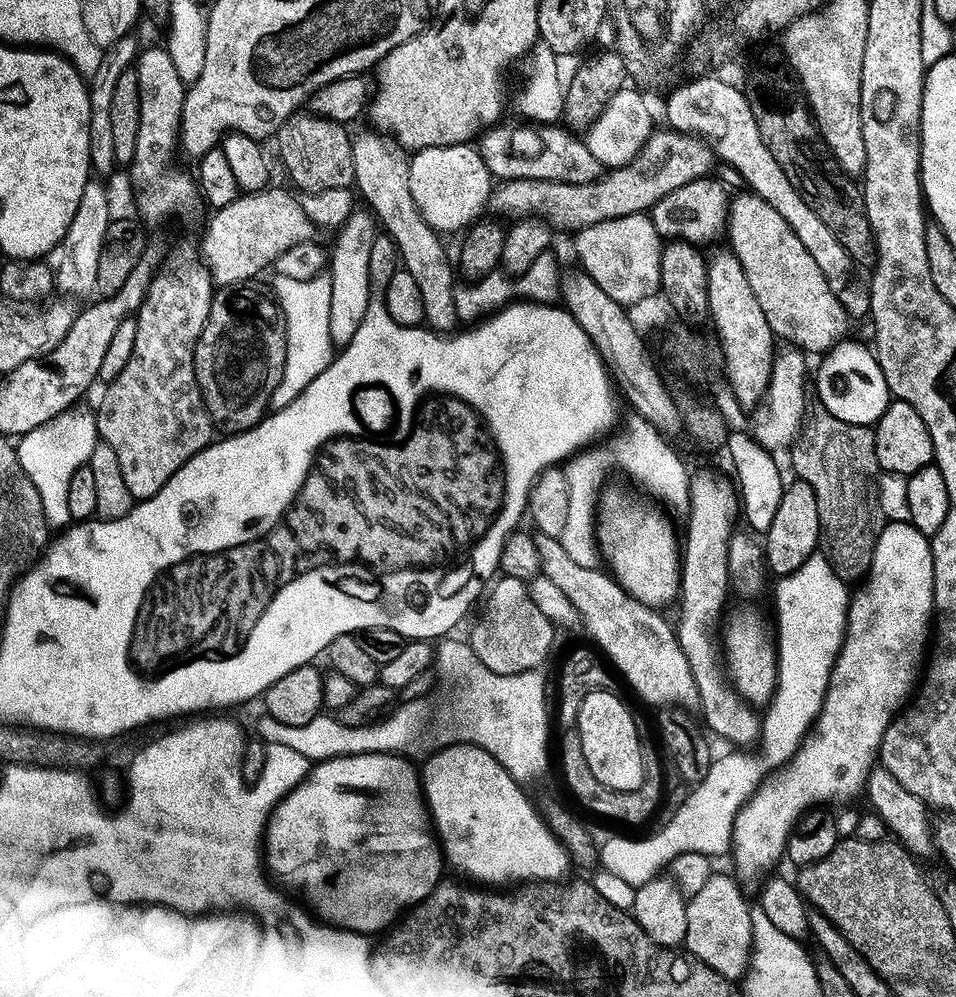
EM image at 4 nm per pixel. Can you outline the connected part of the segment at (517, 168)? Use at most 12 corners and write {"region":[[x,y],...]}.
{"region":[[548,126],[533,156],[500,128],[479,137],[497,181],[592,184],[604,167],[564,126]]}

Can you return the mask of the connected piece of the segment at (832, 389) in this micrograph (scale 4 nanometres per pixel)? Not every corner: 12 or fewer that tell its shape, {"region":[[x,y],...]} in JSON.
{"region":[[873,349],[828,356],[816,372],[823,411],[872,426],[890,393]]}

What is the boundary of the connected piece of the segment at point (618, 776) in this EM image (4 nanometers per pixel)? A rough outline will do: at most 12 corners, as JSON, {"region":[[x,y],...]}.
{"region":[[590,690],[574,719],[596,777],[633,792],[644,744],[613,693]]}

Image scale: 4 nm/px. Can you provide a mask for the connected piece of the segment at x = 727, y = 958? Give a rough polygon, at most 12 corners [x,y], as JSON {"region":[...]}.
{"region":[[714,874],[687,901],[683,947],[743,977],[752,912],[730,877]]}

